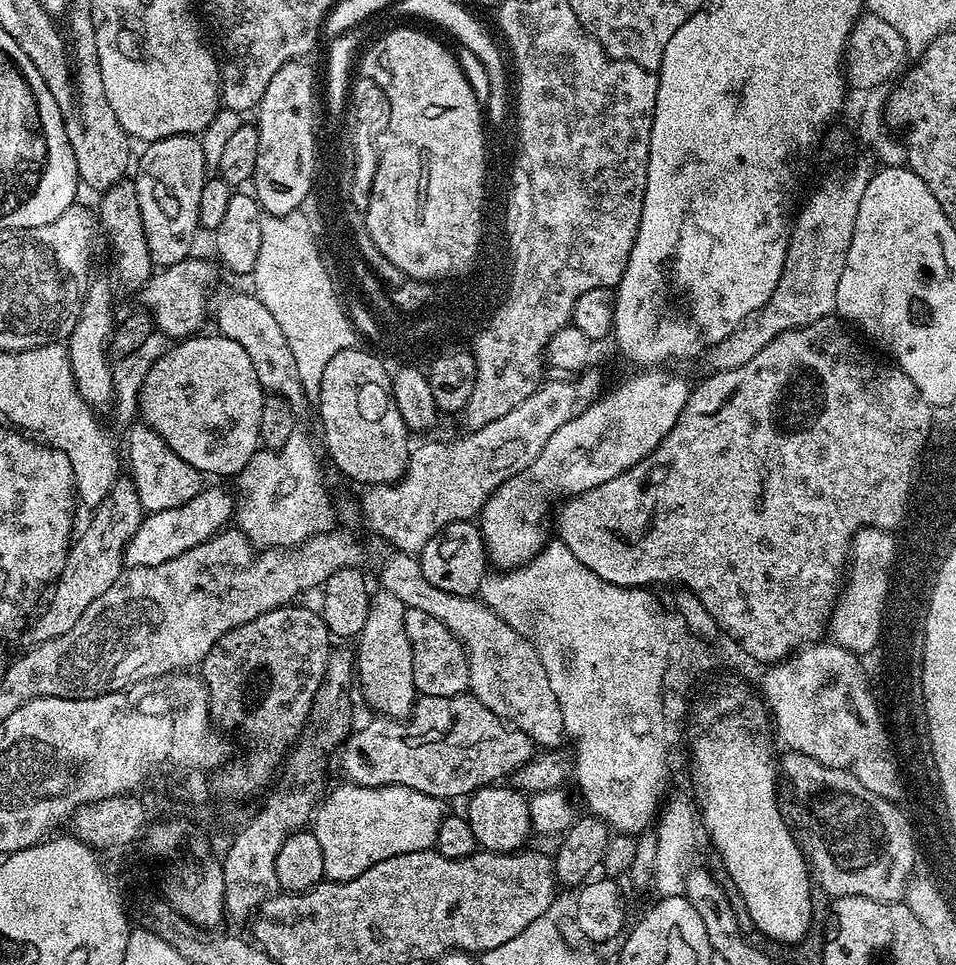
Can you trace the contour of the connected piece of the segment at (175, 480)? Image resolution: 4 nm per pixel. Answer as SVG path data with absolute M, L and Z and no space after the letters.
M136 422L128 432L128 464L132 467L130 475L145 513L182 506L202 491L201 472L190 466L190 462L182 462L164 439L143 422Z

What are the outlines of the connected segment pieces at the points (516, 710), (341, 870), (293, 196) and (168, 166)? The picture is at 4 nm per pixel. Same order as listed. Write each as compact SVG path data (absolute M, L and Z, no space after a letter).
M393 551L391 555L380 568L383 591L398 594L405 608L422 610L438 618L464 643L470 666L468 687L471 695L494 715L502 717L512 727L522 729L532 739L533 745L545 744L542 746L548 750L563 745L566 735L562 710L536 647L525 636L518 634L518 630L498 618L498 614L491 612L483 600L455 596L426 582L415 555L398 551Z
M347 782L341 783L341 788L336 788L328 797L323 797L322 803L317 807L314 813L314 831L318 838L318 846L322 846L322 862L324 863L324 880L353 880L358 878L358 874L362 874L366 870L370 870L370 866L374 866L378 862L386 862L386 858L394 858L398 854L410 854L411 852L429 851L436 843L436 835L438 834L438 826L444 820L446 815L445 801L439 800L437 796L430 794L422 794L418 790L410 790L406 786L382 786L381 788L367 788L366 786L358 786Z
M303 59L291 60L266 86L259 108L255 109L254 125L258 134L257 166L254 177L254 195L261 209L269 216L285 216L297 211L300 203L309 199L307 195L309 176L312 171L312 135L318 131L316 124L316 76Z
M185 134L182 136L168 136L164 140L153 140L147 145L148 148L140 156L140 161L135 161L134 172L136 168L136 176L134 175L134 183L136 186L136 193L138 194L138 210L142 210L142 226L144 227L144 233L146 234L146 246L148 247L148 253L152 256L153 265L156 266L167 266L174 263L182 262L190 256L193 251L192 243L196 240L196 232L201 231L199 222L199 203L201 201L202 186L206 179L206 158L203 157L202 146L200 145L199 139L195 135Z

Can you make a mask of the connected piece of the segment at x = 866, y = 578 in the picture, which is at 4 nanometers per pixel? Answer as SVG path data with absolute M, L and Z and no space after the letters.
M865 528L856 533L852 540L850 567L828 622L831 643L861 658L867 657L867 652L879 649L882 644L876 639L876 620L880 620L879 591L884 586L884 564L888 564L888 548L892 548L888 536L867 532Z

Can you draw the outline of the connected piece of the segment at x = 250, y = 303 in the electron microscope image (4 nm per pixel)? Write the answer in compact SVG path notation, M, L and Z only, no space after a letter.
M230 290L216 294L213 295L210 306L213 319L214 316L216 318L217 331L231 341L238 342L238 346L246 350L246 355L254 366L254 374L258 374L258 382L263 386L265 393L286 398L292 409L302 409L306 397L302 382L298 378L298 362L294 362L290 342L286 342L286 336L275 321L274 314L271 314L253 293Z

